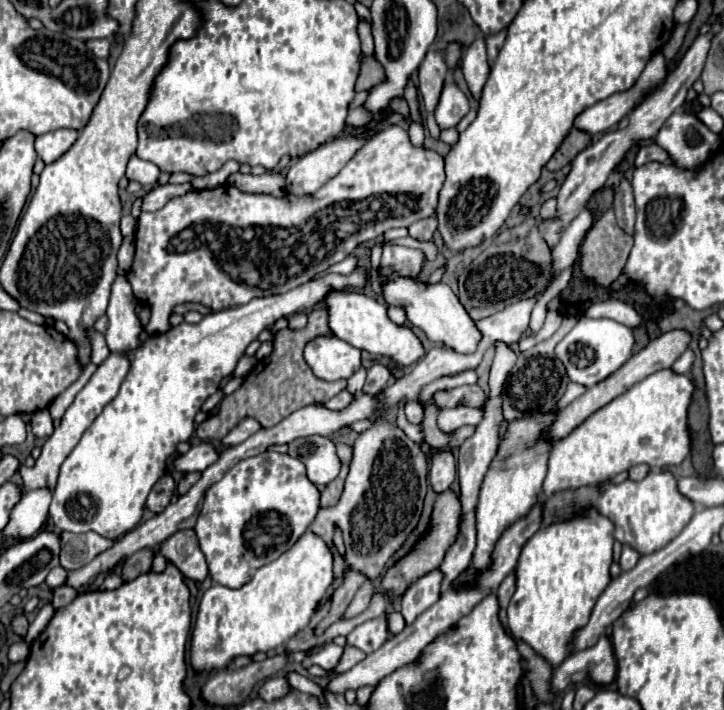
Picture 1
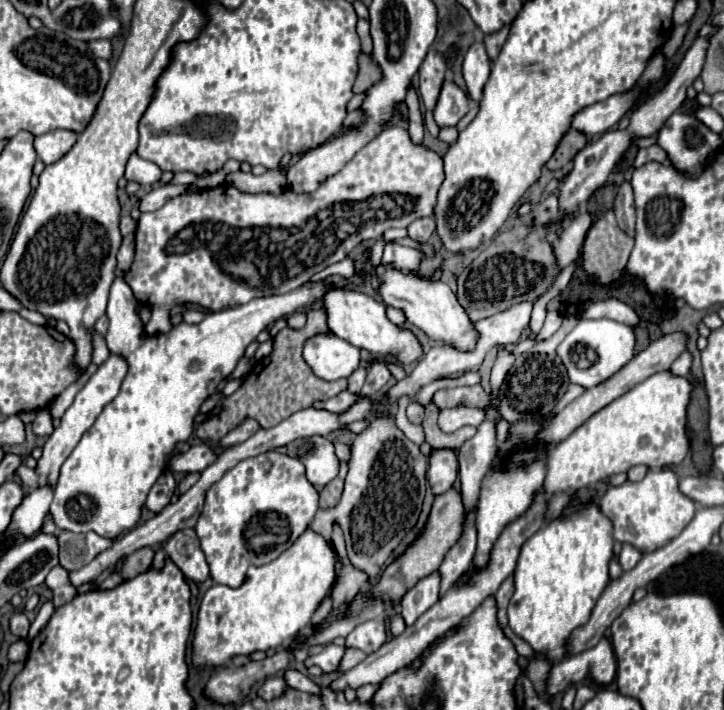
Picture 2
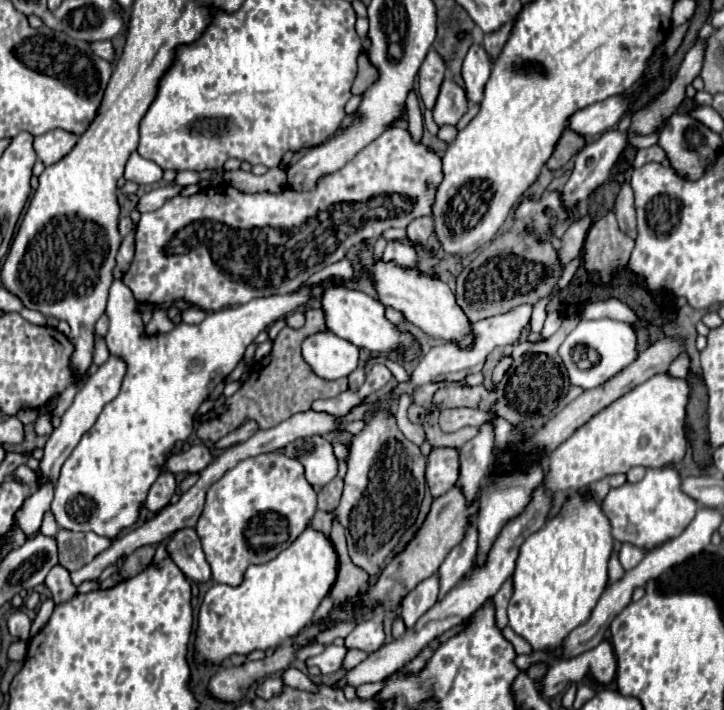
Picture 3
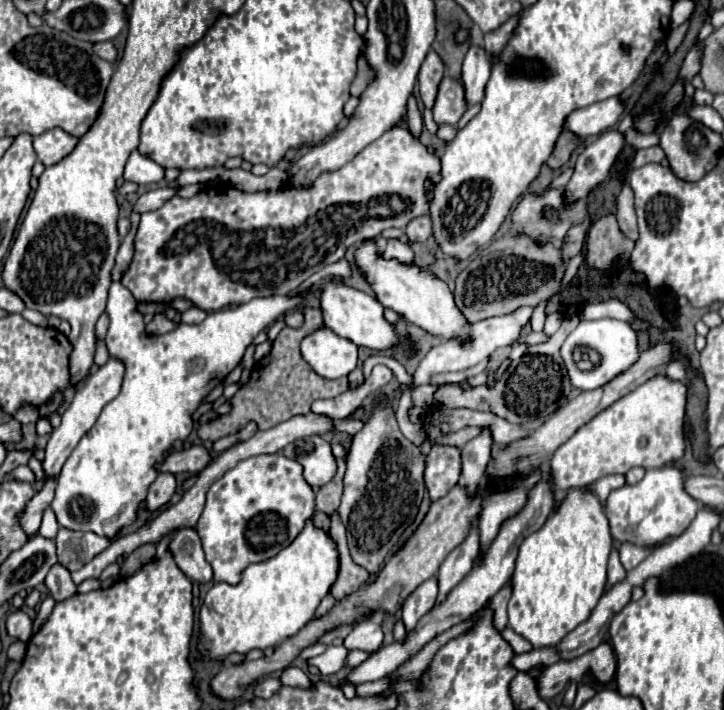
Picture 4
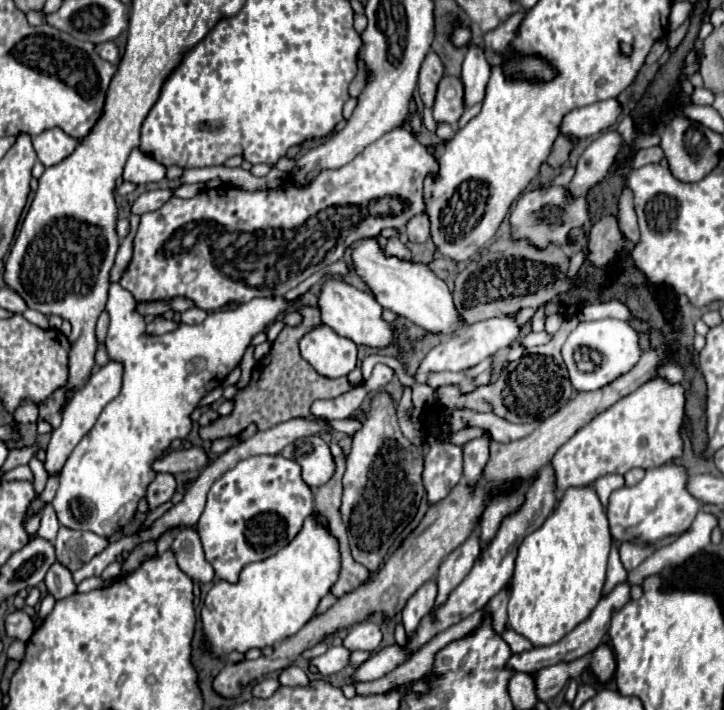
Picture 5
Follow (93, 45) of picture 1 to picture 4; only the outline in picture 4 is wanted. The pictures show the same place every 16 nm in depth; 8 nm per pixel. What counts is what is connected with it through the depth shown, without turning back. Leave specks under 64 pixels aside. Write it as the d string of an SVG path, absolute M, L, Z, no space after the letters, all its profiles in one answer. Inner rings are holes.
M112 42L94 44L94 48L96 48L96 54L98 54L100 58L104 58L104 60L108 60L108 62L112 62L112 64L118 62L118 50L116 50L116 46L114 46Z

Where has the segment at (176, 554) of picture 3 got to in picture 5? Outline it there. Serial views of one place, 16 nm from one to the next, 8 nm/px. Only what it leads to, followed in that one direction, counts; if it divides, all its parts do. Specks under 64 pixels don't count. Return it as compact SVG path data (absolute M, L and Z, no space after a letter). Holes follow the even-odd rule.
M184 528L180 534L176 534L172 542L172 550L176 552L178 566L182 572L186 572L190 578L198 582L212 582L216 574L212 564L208 564L208 560L204 558L202 544L196 534L198 534L196 530Z

